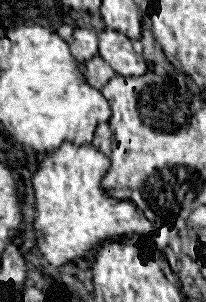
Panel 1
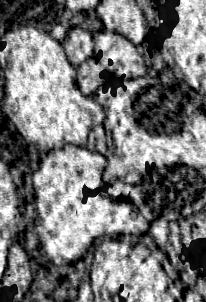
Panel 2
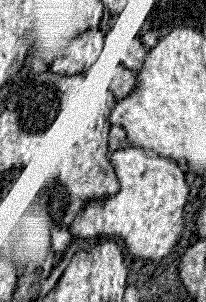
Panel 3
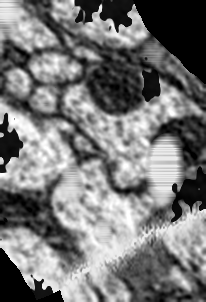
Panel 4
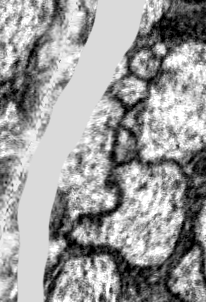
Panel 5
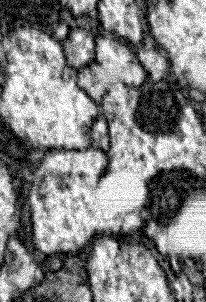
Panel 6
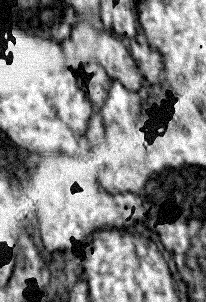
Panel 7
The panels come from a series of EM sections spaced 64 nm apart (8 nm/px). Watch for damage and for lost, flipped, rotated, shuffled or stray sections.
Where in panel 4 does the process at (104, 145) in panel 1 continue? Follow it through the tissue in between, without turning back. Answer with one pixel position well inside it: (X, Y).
(84, 146)

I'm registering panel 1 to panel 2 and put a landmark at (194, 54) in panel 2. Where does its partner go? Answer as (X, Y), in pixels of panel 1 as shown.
(192, 49)

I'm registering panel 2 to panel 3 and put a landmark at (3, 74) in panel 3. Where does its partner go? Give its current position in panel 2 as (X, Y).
(191, 80)

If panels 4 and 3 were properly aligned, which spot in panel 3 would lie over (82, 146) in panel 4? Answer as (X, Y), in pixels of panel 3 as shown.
(118, 137)

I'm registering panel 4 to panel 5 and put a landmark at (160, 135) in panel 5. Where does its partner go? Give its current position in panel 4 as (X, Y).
(47, 155)

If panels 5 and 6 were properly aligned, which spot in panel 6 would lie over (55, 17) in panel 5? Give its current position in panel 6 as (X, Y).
(148, 31)

